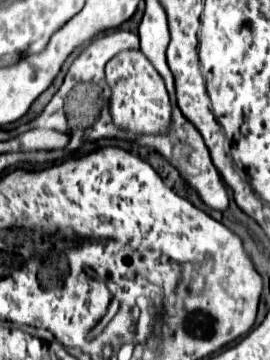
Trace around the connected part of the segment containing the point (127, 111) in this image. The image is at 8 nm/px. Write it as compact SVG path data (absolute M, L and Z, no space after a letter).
M124 51L110 59L106 65L106 83L112 91L112 123L118 129L130 131L134 135L160 135L160 131L168 131L168 127L172 127L172 105L164 81L140 51Z

